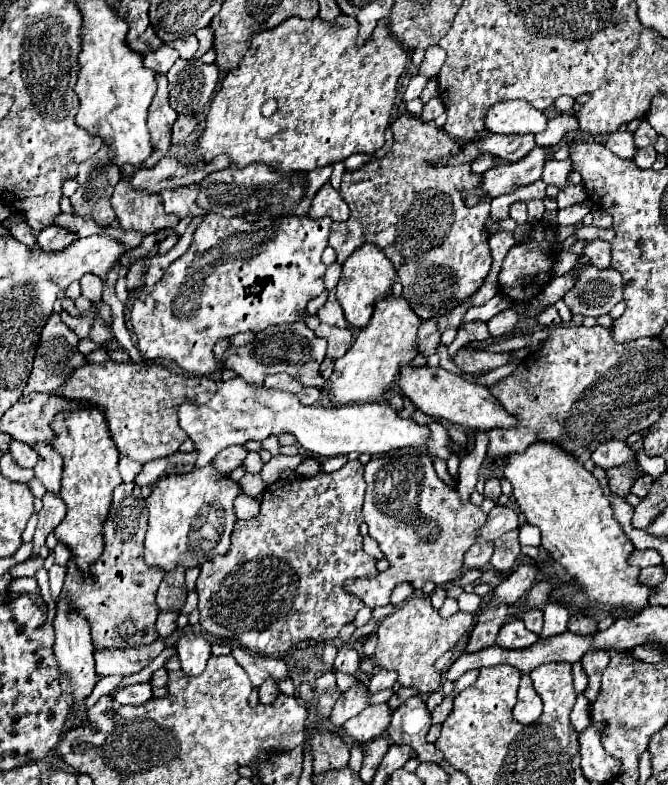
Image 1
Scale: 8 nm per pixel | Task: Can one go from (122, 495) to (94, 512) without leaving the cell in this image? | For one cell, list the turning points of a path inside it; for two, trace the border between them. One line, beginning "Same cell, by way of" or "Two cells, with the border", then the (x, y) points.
Two cells, with the border (72, 557), (76, 558), (76, 565), (84, 573), (89, 572), (93, 562), (99, 561), (104, 550), (102, 529), (111, 507), (112, 493), (122, 483)

